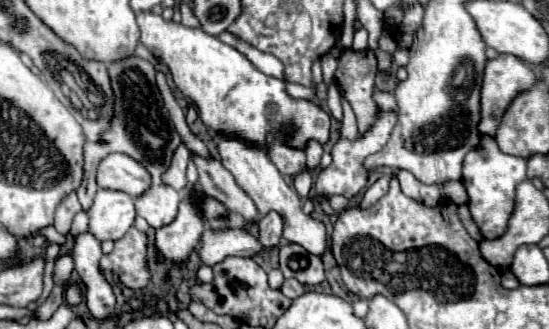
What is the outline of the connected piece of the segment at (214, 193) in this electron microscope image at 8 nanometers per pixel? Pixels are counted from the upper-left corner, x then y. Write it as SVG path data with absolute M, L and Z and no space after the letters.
M194 154L192 160L200 174L198 184L210 198L222 202L228 210L242 214L246 220L258 214L258 210L254 208L254 202L246 196L246 192L242 192L242 188L238 188L234 176L224 168L224 164L218 158L214 156L204 158Z

